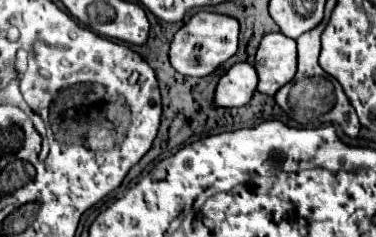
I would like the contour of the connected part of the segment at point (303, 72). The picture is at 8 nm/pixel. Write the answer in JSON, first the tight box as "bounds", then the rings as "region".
{"bounds":[276,19,360,137],"region":[[[326,19],[314,29],[314,31],[308,31],[306,35],[298,37],[296,43],[298,43],[298,71],[294,75],[294,81],[290,81],[288,85],[284,85],[276,95],[276,103],[288,113],[288,115],[296,115],[296,117],[304,117],[308,121],[318,121],[320,125],[338,125],[342,127],[342,131],[348,135],[348,137],[356,137],[358,131],[360,131],[360,123],[358,123],[358,117],[356,117],[356,111],[354,107],[350,105],[348,97],[344,95],[340,83],[330,77],[326,71],[322,71],[322,67],[318,67],[318,55],[320,55],[320,35],[326,27]]]}

